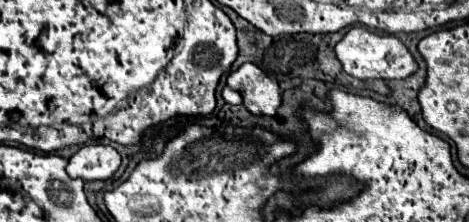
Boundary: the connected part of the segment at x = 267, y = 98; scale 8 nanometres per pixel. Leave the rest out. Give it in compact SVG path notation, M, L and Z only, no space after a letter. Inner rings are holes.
M244 64L228 76L228 86L238 90L244 106L258 116L276 116L282 104L282 90L276 80L266 76L256 64Z

